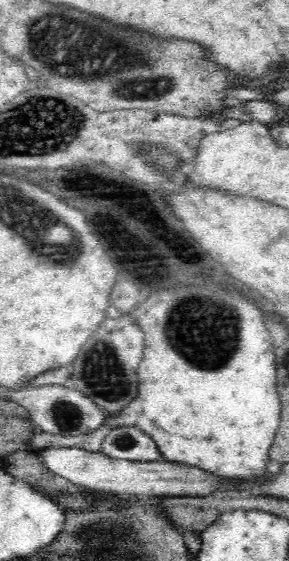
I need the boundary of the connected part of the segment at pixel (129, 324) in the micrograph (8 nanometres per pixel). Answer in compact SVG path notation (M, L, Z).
M121 314L117 319L106 317L94 329L93 333L86 339L86 342L78 351L77 357L70 365L70 376L64 386L75 388L93 400L108 415L118 414L137 395L137 371L138 363L142 360L145 351L145 332L141 326L129 315Z

